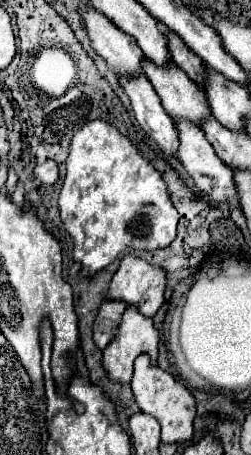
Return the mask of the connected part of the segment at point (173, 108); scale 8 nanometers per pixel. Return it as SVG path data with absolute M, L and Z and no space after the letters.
M144 59L142 71L154 85L170 117L188 117L188 121L196 121L196 125L200 125L202 117L210 115L210 107L206 105L206 97L202 97L202 89L174 63L162 67L150 59Z

